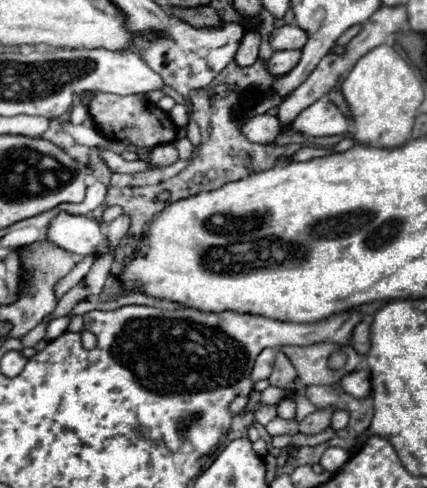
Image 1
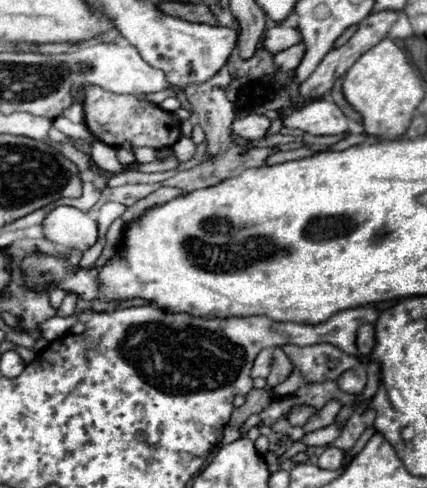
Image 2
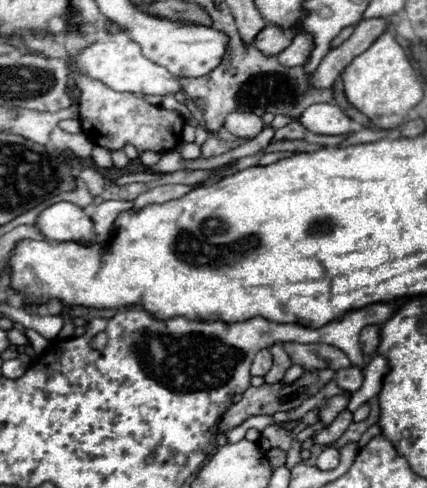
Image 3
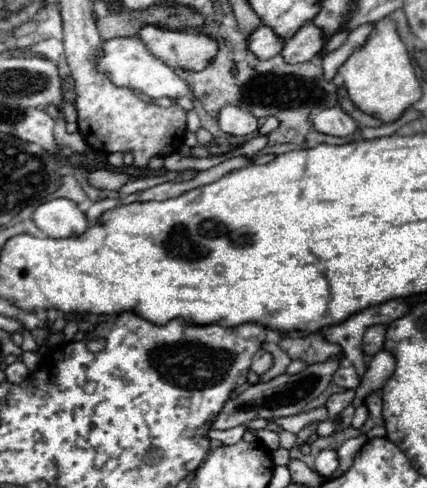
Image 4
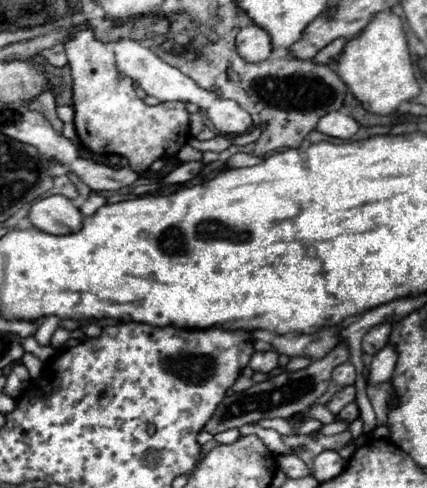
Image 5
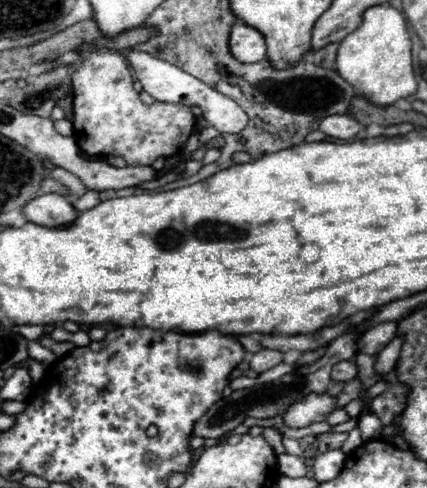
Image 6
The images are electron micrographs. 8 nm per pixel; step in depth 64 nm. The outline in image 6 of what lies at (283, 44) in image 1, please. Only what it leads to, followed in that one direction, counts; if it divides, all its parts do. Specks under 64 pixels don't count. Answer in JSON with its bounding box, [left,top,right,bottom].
[230,22,266,62]

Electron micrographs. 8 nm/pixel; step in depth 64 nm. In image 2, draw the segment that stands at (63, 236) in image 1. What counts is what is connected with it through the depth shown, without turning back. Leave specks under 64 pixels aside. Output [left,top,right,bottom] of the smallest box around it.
[44,206,98,252]

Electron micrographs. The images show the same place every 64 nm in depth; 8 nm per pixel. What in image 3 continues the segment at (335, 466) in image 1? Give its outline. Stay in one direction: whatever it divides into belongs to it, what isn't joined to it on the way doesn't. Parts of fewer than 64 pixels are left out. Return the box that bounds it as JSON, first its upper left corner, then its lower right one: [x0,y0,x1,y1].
[316,446,340,470]

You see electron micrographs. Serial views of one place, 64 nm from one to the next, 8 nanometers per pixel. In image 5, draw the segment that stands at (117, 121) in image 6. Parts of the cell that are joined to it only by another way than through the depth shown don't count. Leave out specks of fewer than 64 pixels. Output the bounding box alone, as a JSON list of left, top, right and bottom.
[64,26,188,172]

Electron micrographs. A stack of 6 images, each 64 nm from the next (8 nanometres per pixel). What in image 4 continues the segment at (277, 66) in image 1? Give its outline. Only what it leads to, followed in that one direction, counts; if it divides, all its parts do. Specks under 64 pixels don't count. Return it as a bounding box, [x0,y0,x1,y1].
[282,24,326,64]

